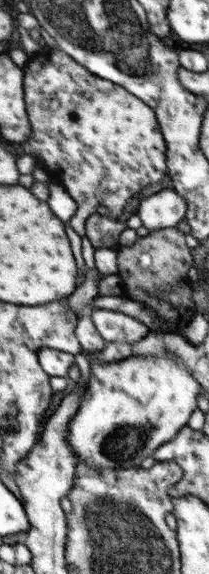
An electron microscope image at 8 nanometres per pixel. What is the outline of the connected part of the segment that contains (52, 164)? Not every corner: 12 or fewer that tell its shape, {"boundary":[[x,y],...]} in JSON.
{"boundary":[[65,51],[23,70],[23,150],[71,226],[169,170],[155,114]]}

